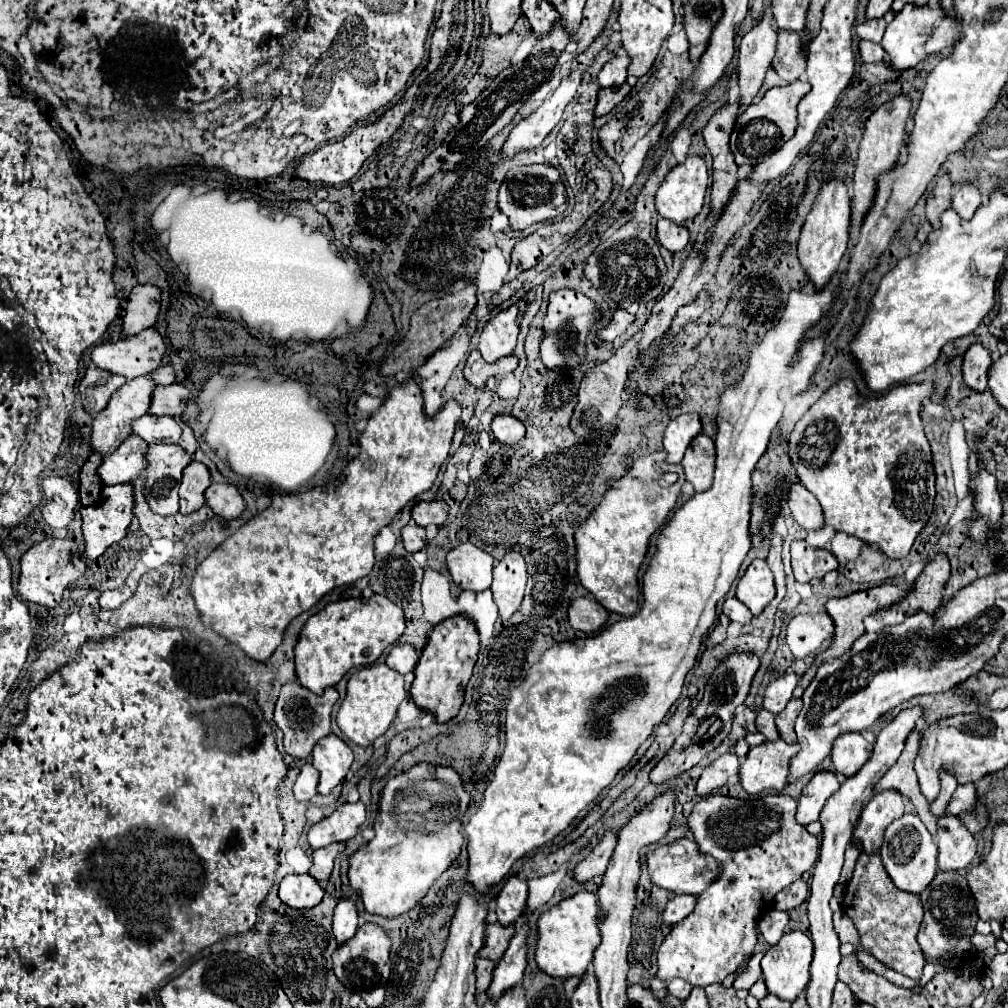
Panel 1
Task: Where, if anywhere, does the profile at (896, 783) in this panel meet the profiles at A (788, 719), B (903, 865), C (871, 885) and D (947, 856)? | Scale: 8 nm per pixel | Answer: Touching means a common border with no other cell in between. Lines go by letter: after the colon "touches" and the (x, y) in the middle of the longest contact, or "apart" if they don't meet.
A: apart
B: touches (924, 824)
C: apart
D: touches (936, 826)

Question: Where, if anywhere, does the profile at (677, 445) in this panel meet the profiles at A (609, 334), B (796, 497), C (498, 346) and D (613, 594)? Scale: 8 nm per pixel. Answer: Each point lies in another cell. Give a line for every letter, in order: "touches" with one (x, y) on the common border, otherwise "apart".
A: apart
B: apart
C: apart
D: touches (667, 460)

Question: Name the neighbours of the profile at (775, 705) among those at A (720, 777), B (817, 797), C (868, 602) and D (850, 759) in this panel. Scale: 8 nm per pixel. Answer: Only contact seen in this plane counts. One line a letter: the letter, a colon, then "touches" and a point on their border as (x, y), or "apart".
A: apart
B: apart
C: touches (795, 686)
D: apart

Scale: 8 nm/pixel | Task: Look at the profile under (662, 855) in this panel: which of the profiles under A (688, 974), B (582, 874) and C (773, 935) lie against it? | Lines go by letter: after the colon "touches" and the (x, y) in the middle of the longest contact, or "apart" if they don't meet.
A: touches (714, 858)
B: apart
C: apart

